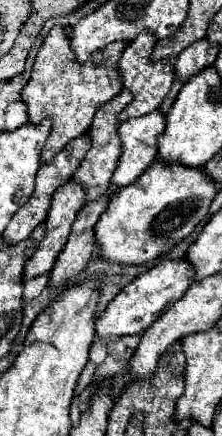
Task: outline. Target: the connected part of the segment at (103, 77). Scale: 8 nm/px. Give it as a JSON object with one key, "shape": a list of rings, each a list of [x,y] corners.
{"shape":[[[56,25],[48,33],[44,45],[36,55],[32,77],[22,91],[22,99],[28,105],[28,121],[42,123],[44,119],[52,119],[52,133],[48,135],[48,141],[42,149],[42,163],[48,163],[58,151],[66,147],[66,143],[86,133],[98,107],[108,103],[122,91],[124,85],[118,71],[118,59],[124,53],[124,47],[126,43],[116,43],[116,47],[104,47],[102,51],[94,51],[90,59],[80,63],[74,57],[64,27]]]}

